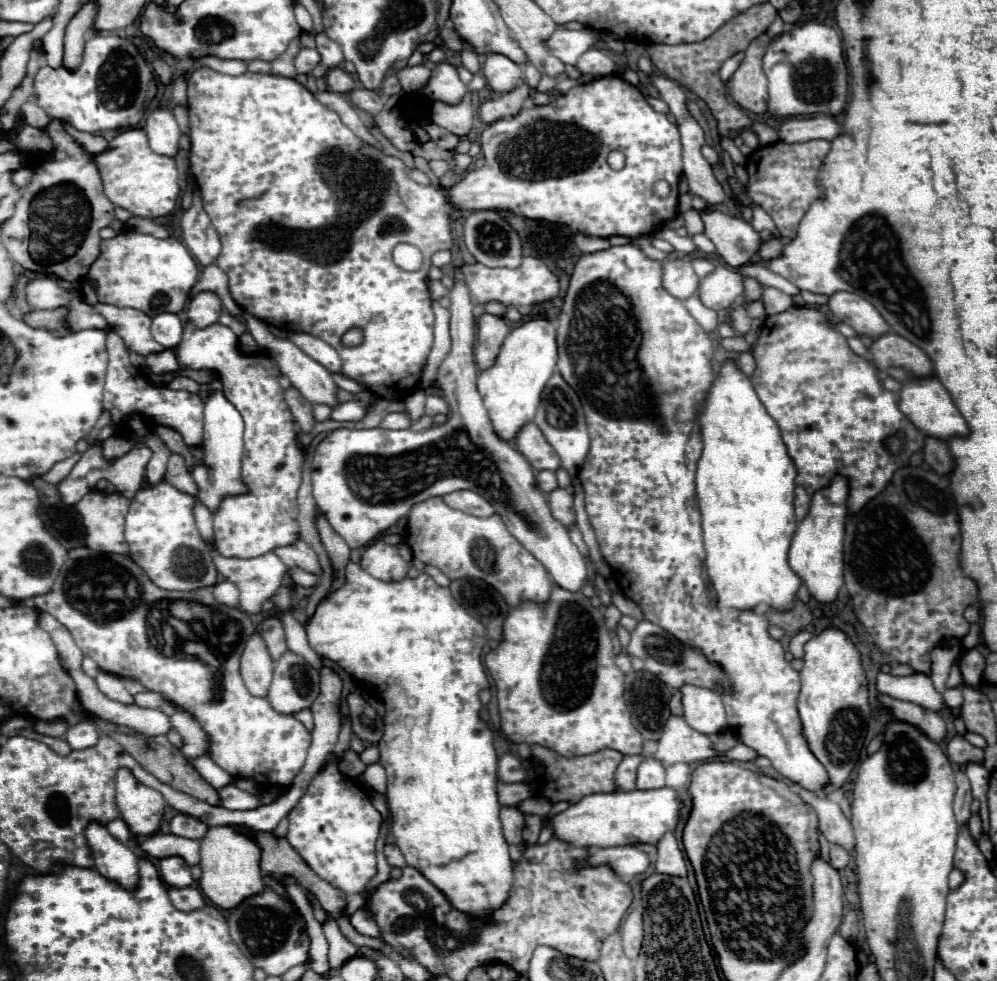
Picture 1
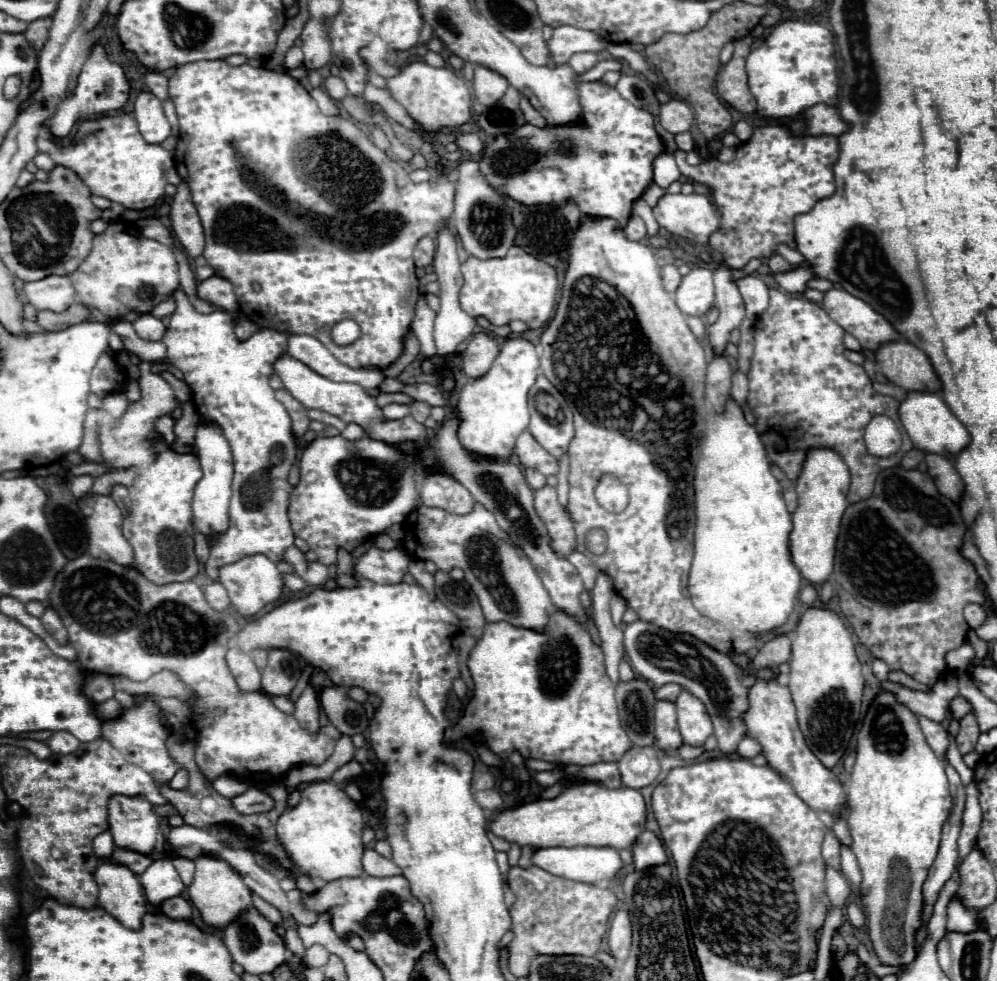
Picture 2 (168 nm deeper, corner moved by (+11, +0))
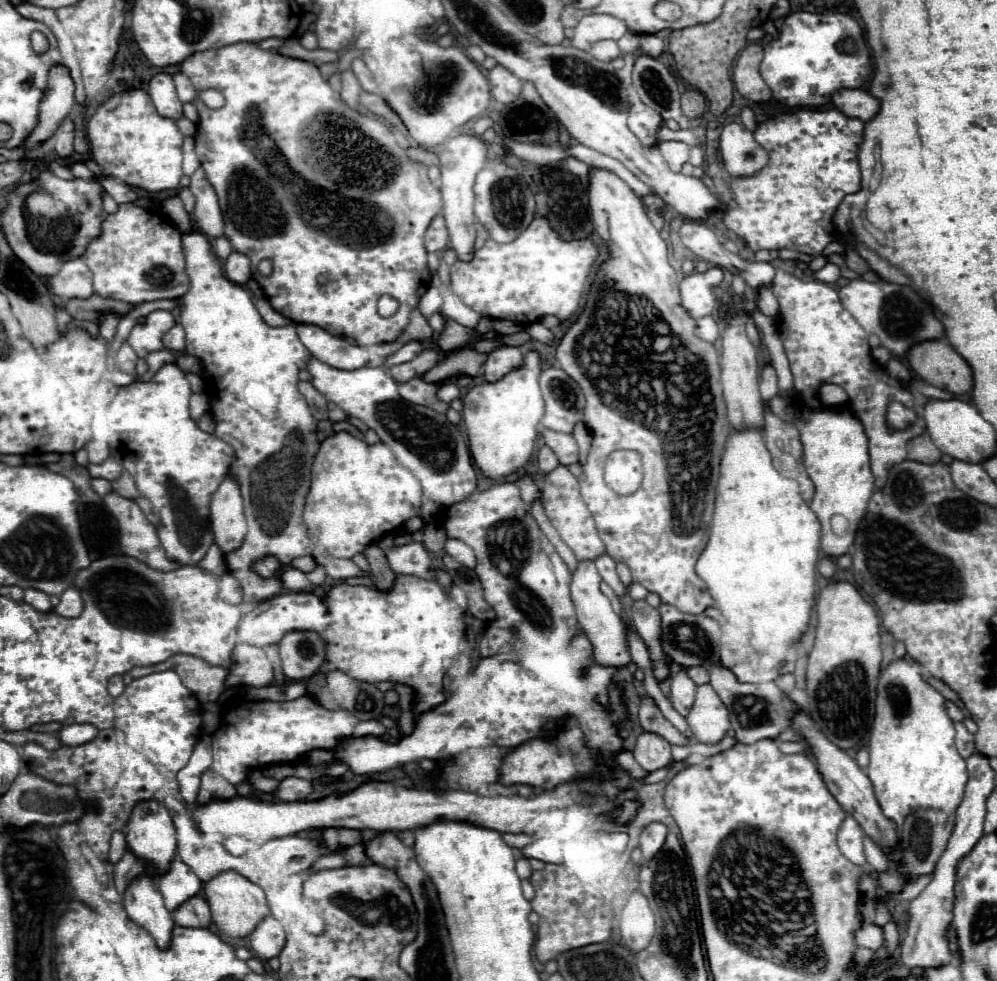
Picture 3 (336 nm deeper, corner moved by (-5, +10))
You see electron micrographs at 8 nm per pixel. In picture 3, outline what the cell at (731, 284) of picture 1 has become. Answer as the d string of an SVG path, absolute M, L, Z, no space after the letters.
M710 266L706 272L692 272L680 282L682 304L694 318L702 318L716 308L716 288L722 286L724 272L718 266Z

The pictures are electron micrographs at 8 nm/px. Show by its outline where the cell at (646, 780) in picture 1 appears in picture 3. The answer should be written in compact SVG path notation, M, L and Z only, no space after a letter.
M642 732L636 740L634 758L646 772L668 768L672 764L672 744L658 734Z

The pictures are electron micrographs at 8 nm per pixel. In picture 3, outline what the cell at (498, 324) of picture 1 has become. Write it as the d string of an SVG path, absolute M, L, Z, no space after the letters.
M500 346L488 352L484 362L484 378L488 382L500 380L510 370L516 370L522 364L522 352L516 346Z

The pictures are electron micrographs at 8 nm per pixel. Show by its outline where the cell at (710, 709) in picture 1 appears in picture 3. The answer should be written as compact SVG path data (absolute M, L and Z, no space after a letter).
M710 684L698 686L694 706L686 720L694 732L694 738L704 744L716 744L730 728L728 710Z

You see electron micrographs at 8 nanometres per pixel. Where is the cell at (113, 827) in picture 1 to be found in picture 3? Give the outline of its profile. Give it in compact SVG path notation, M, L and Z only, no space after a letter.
M114 832L112 840L110 840L110 856L108 856L110 862L116 864L124 852L126 852L126 838L122 832Z

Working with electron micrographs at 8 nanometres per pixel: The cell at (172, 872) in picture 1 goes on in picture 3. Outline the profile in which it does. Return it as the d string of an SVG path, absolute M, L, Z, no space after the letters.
M174 858L168 870L158 876L158 888L164 896L166 908L172 912L182 902L196 896L202 888L202 882L196 878L196 874L192 874L192 870L188 870L188 866L184 866L184 862L180 862L180 858Z

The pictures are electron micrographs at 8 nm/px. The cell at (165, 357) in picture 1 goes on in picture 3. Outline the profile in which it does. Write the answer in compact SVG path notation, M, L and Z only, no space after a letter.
M170 362L164 364L150 382L118 388L110 406L122 448L138 466L134 476L136 488L160 514L160 544L166 550L168 560L178 562L180 566L198 564L214 542L208 524L210 498L234 462L232 446L214 434L202 432L190 418L190 392L184 370Z

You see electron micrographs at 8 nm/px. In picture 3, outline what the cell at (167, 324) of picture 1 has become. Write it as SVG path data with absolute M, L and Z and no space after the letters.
M156 310L148 314L144 326L134 326L128 344L140 358L146 358L154 350L162 350L162 336L176 324L172 312Z

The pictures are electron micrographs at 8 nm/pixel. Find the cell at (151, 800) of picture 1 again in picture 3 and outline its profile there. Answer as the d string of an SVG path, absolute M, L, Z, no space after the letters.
M158 800L138 802L132 810L128 826L126 826L126 842L128 842L128 848L138 858L148 860L152 870L156 870L158 874L166 872L168 864L176 856L176 832L174 832L174 824L172 824L172 816L170 816L168 808Z

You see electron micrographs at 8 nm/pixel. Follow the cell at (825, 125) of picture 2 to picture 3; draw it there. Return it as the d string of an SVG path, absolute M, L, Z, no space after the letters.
M840 90L832 94L832 106L838 108L848 118L858 118L868 122L876 116L880 104L866 90Z

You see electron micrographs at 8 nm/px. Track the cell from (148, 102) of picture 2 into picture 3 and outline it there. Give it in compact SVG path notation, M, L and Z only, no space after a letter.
M156 74L150 80L150 88L148 88L150 100L156 106L158 114L162 118L172 118L178 120L182 116L182 102L176 96L176 88L172 82L172 76L168 74Z

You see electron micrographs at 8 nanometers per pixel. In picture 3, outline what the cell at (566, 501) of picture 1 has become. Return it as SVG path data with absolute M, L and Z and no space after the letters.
M558 466L554 472L544 476L541 506L533 510L530 507L529 512L547 540L542 542L542 548L550 556L554 568L568 568L571 574L578 566L578 562L594 560L596 556L604 554L604 542L600 540L592 514L580 496L578 480L570 474L566 466Z

